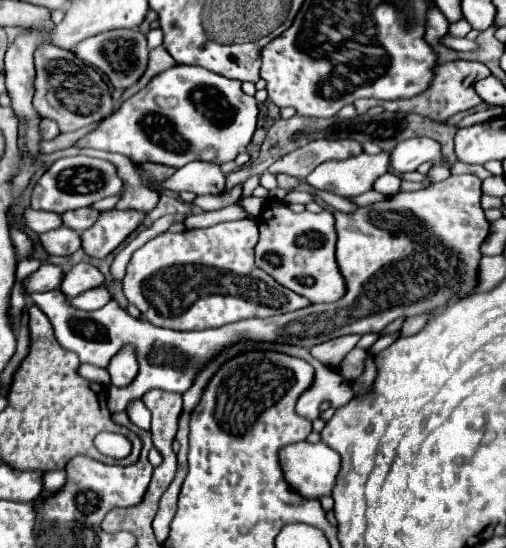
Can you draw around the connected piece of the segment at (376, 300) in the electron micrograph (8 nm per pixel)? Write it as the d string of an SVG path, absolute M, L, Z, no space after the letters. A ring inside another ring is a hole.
M450 175L448 179L430 185L424 191L412 191L412 193L398 193L392 199L372 203L368 207L358 207L354 213L342 213L334 211L336 219L336 261L338 267L348 283L348 291L344 299L330 303L330 305L310 305L306 309L286 313L286 315L274 315L266 319L244 319L236 321L218 329L204 329L204 331L174 331L164 327L154 327L146 319L136 319L128 315L116 299L112 299L108 305L96 311L80 311L68 305L66 295L58 289L36 293L32 295L32 301L44 311L44 315L50 319L54 327L54 335L62 349L72 351L78 355L80 363L90 363L96 367L107 367L108 361L124 343L132 343L138 353L140 371L136 379L126 387L110 387L108 395L108 409L112 413L124 411L126 405L132 399L140 399L150 389L166 389L174 393L184 393L192 387L196 375L220 353L224 353L228 347L242 343L242 341L266 341L266 343L284 343L284 345L298 345L298 347L314 347L318 343L350 335L350 333L378 333L388 323L392 323L398 317L412 317L426 311L436 311L440 307L446 307L450 301L462 299L464 295L470 295L476 287L476 275L478 275L478 261L480 261L480 243L488 235L488 221L484 217L484 211L480 207L480 185L482 181L476 175Z

